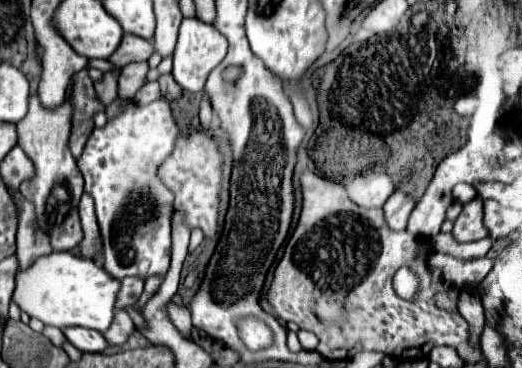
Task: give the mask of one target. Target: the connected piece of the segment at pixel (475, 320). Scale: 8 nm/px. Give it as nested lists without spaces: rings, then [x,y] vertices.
[[[461,290],[461,296],[459,296],[459,314],[467,320],[469,324],[469,342],[479,348],[479,338],[481,338],[481,332],[485,328],[485,310],[483,310],[483,304],[481,304],[481,298],[471,292],[471,290]]]

